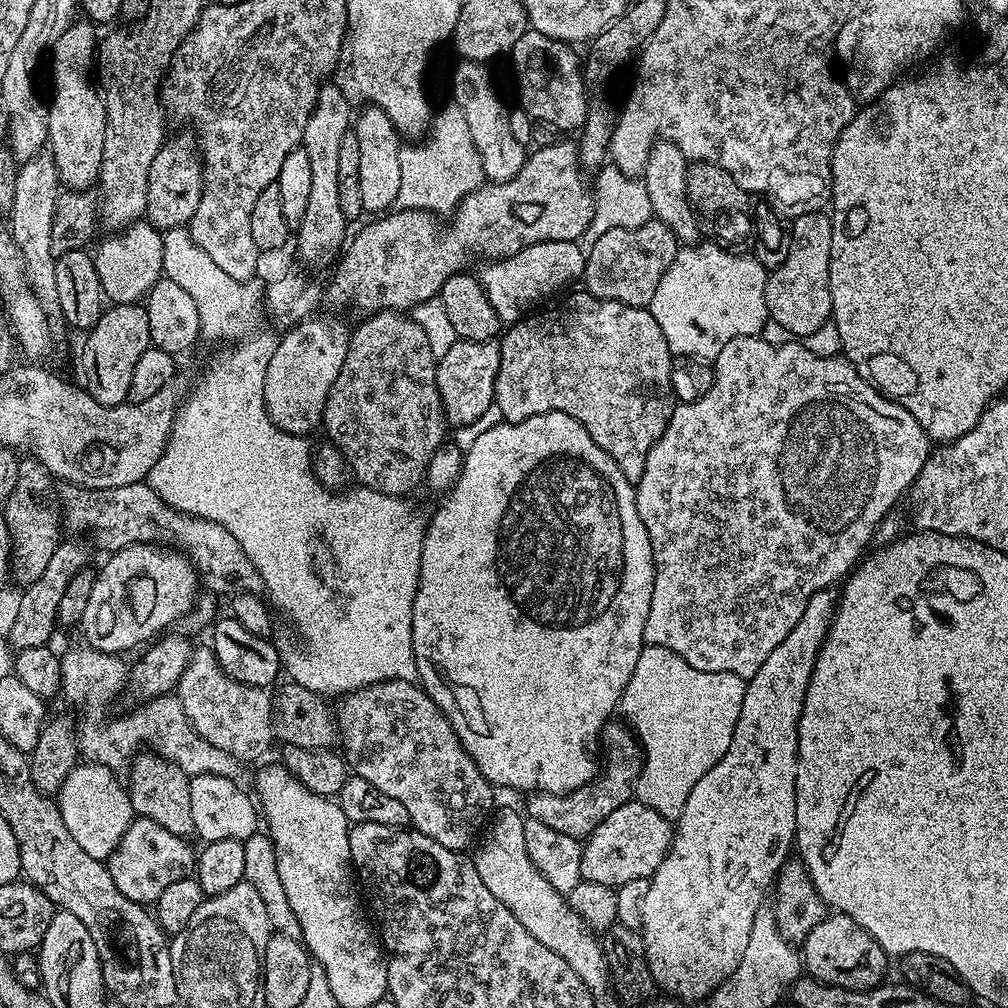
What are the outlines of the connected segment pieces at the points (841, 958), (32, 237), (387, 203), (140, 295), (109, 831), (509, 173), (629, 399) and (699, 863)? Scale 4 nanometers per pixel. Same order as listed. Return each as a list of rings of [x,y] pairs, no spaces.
[[[833,911],[831,914],[825,915],[824,920],[818,922],[818,926],[814,926],[814,930],[810,930],[810,934],[802,941],[803,971],[815,978],[815,980],[821,980],[822,983],[830,986],[842,986],[859,992],[866,992],[869,988],[879,988],[885,979],[884,971],[887,970],[888,963],[890,963],[888,953],[883,952],[868,937],[866,930],[862,930],[862,926],[858,926],[858,922],[850,919],[845,912]]]
[[[41,154],[23,161],[17,174],[13,210],[6,216],[6,223],[14,238],[14,242],[20,245],[20,249],[24,255],[26,282],[32,287],[32,291],[40,299],[40,303],[45,306],[58,305],[58,282],[54,282],[57,257],[52,253],[52,247],[50,246],[50,226],[54,226],[54,206],[58,202],[61,191],[60,175],[52,161],[51,155]]]
[[[371,106],[363,109],[364,113],[357,115],[354,120],[354,131],[358,138],[358,191],[362,194],[364,212],[384,214],[395,205],[398,198],[398,185],[402,179],[402,158],[400,149],[402,137],[397,132],[394,122],[386,118],[381,108]]]
[[[139,220],[109,236],[94,256],[105,297],[115,304],[139,303],[163,275],[163,235],[148,221]]]
[[[80,762],[70,770],[58,793],[58,807],[66,830],[70,830],[74,842],[78,842],[90,858],[107,861],[134,819],[128,788],[120,785],[116,776],[117,773],[104,764]]]
[[[460,60],[452,72],[451,99],[462,106],[466,114],[466,123],[470,125],[470,138],[480,155],[485,181],[497,184],[514,178],[522,170],[526,159],[525,145],[514,142],[510,131],[509,109],[504,108],[496,88],[492,85],[492,76],[483,63],[474,60]]]
[[[587,290],[579,291],[566,297],[557,308],[533,311],[503,333],[500,369],[494,382],[494,408],[509,424],[547,412],[570,414],[570,418],[586,426],[586,434],[618,462],[618,470],[635,485],[642,478],[642,470],[646,470],[646,454],[662,438],[662,430],[666,430],[678,403],[670,382],[674,357],[666,346],[662,326],[654,322],[648,308],[599,300]]]
[[[825,590],[815,592],[806,602],[806,610],[802,610],[802,618],[794,625],[794,630],[774,646],[774,651],[770,653],[770,658],[758,666],[758,674],[747,677],[744,686],[744,697],[742,698],[742,714],[738,714],[738,726],[734,726],[734,738],[730,738],[730,747],[726,754],[702,778],[698,778],[698,783],[694,785],[694,790],[690,790],[690,798],[686,798],[686,806],[682,806],[682,814],[674,822],[674,831],[672,833],[672,845],[662,858],[662,866],[648,880],[648,889],[646,890],[646,902],[642,902],[642,926],[638,929],[641,936],[644,937],[646,946],[645,958],[650,966],[650,974],[656,979],[657,985],[665,988],[669,997],[677,1001],[700,1000],[712,995],[717,986],[728,979],[730,974],[742,962],[742,954],[746,954],[746,946],[750,942],[750,929],[754,927],[754,914],[765,903],[764,895],[769,895],[776,879],[776,873],[780,871],[785,860],[789,859],[790,853],[794,848],[796,838],[796,775],[798,766],[796,765],[796,751],[798,750],[798,725],[800,724],[800,715],[804,709],[804,699],[806,690],[810,686],[810,678],[814,674],[814,662],[820,653],[820,647],[824,645],[824,639],[828,633],[828,627],[832,624],[832,616],[836,613],[837,601],[834,599],[831,591]]]

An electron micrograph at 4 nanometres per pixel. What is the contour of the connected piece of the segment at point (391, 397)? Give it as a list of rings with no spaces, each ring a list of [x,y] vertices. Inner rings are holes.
[[[385,310],[383,312],[374,312],[363,317],[364,320],[360,325],[353,327],[350,332],[348,341],[348,353],[346,354],[346,362],[342,362],[342,370],[338,370],[338,378],[334,378],[334,386],[330,386],[330,394],[326,398],[326,406],[324,407],[324,419],[322,421],[323,431],[328,431],[327,439],[334,445],[341,454],[344,455],[347,467],[357,476],[359,483],[366,488],[373,488],[387,496],[399,496],[401,498],[409,495],[408,491],[415,486],[416,483],[425,479],[428,463],[430,458],[434,458],[434,454],[445,443],[444,428],[446,429],[446,421],[444,418],[444,407],[440,401],[438,394],[438,382],[436,381],[436,357],[431,353],[430,343],[426,338],[426,330],[412,320],[411,315],[405,314],[400,310]]]

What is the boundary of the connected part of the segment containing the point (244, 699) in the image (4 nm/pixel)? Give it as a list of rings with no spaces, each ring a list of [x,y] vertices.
[[[197,647],[192,653],[182,678],[176,683],[175,696],[186,710],[186,718],[210,742],[226,750],[241,762],[256,760],[274,741],[274,717],[272,714],[272,692],[268,688],[255,688],[238,682],[222,670],[220,659],[211,647]]]

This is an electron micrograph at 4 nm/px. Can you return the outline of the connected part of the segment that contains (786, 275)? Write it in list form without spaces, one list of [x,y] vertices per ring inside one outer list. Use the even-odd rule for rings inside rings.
[[[804,210],[790,224],[790,254],[782,266],[771,269],[766,282],[766,306],[771,323],[785,328],[792,338],[807,338],[832,319],[830,246],[832,217],[827,211]]]

